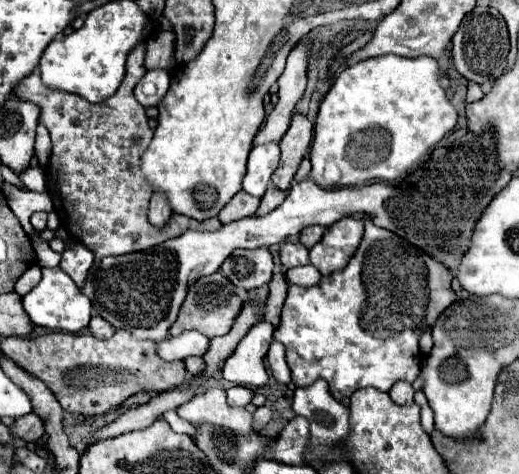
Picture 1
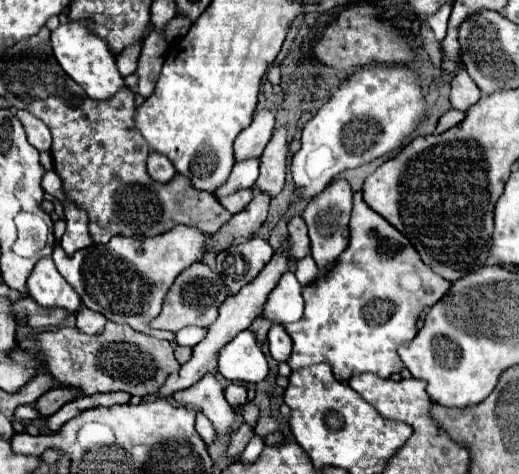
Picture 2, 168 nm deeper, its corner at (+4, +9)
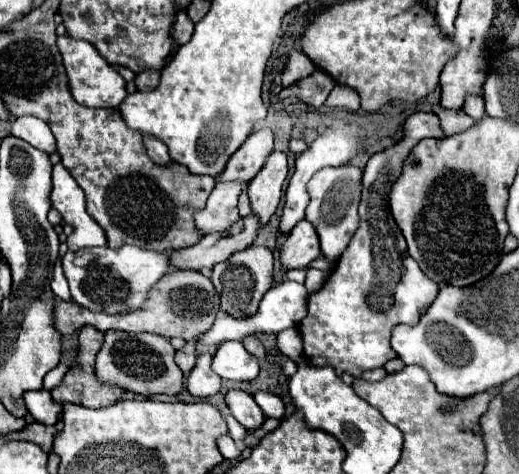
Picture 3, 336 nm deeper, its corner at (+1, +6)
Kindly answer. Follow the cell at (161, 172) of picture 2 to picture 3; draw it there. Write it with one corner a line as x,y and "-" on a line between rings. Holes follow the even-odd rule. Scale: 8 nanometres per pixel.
142,135
144,137
144,147
146,147
146,153
148,157
154,161
154,163
160,163
160,165
166,165
170,163
170,155
168,155
168,147
154,135

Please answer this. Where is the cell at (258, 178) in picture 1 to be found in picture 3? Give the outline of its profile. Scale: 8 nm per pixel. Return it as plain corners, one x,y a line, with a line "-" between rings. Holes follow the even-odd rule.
216,183
206,207
194,213
194,223
200,235
228,231
236,221
240,221
236,203
244,187
244,183

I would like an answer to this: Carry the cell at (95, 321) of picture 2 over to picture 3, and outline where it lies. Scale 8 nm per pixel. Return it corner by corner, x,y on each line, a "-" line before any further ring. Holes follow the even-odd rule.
84,327
80,331
80,345
78,345
78,353
76,359
72,363
72,367
68,369
68,373
64,375
64,381
52,389
52,399
58,403
76,403
76,405
84,405
84,407
108,407
114,405
122,399
128,399
130,393
118,385
110,385
110,383
102,383
96,373
94,373
94,363
96,363
96,355
102,347
104,341
104,333
96,331
94,327

